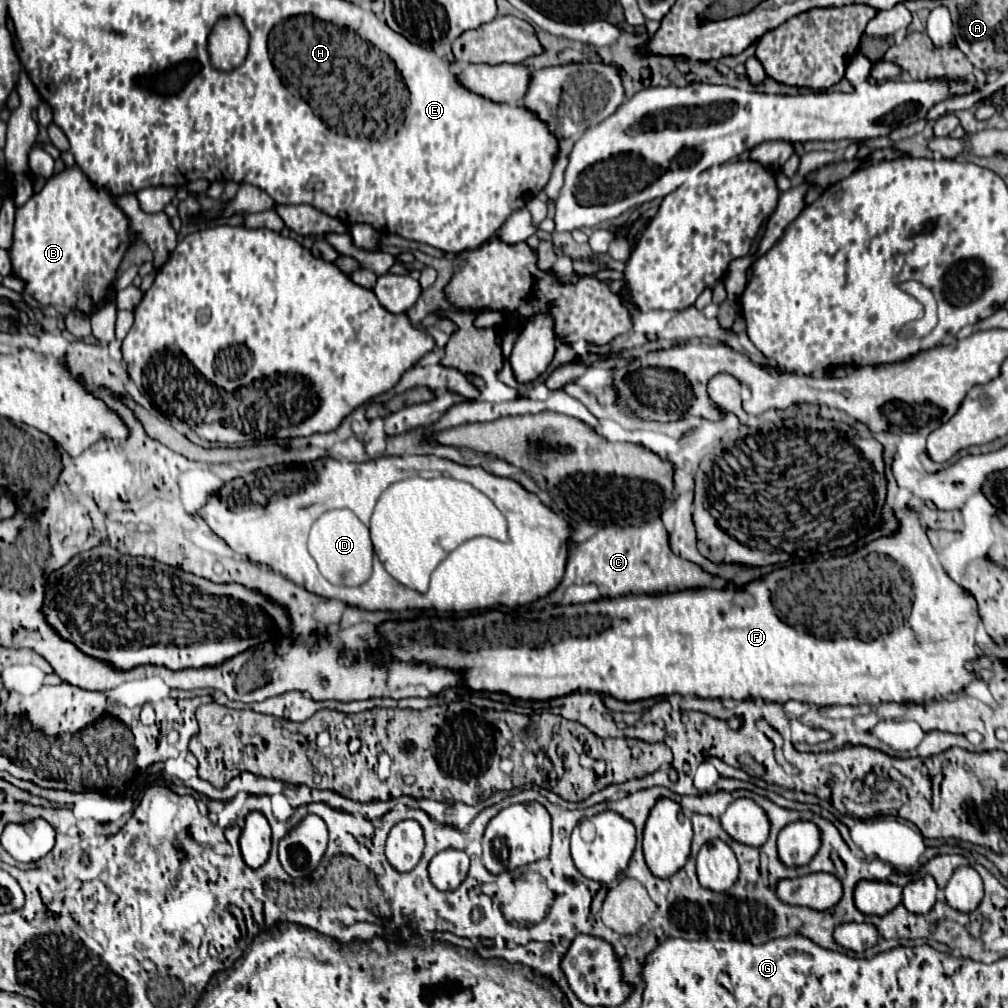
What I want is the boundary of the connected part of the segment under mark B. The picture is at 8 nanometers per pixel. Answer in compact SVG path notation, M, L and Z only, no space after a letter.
M75 164L53 174L41 192L33 194L23 206L17 208L9 260L13 274L23 280L25 292L29 292L41 306L65 306L69 310L77 308L89 316L105 306L113 290L121 260L131 242L131 220L117 206L113 194L105 188L95 186Z

